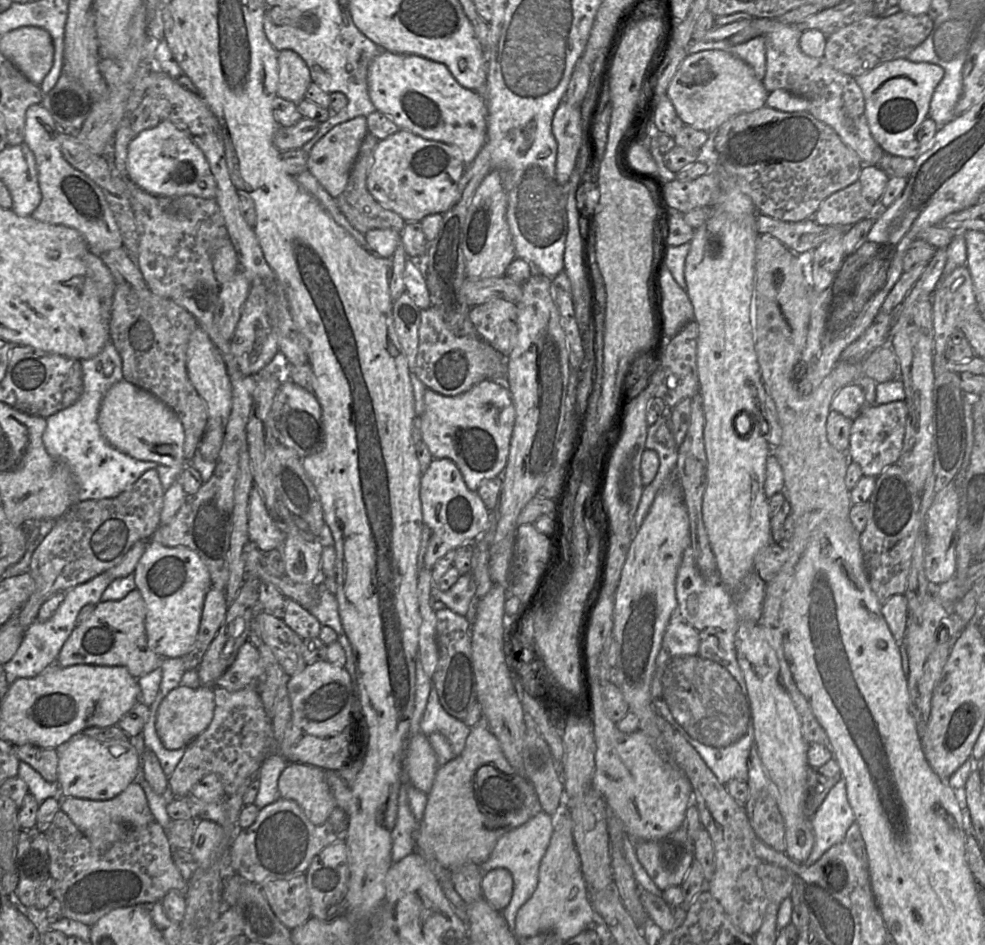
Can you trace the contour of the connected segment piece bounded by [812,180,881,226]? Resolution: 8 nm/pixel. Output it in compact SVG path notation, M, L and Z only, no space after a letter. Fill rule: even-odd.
M857 180L822 201L812 218L821 225L852 226L864 218L876 218L874 212L880 210L878 202L872 202L863 195Z

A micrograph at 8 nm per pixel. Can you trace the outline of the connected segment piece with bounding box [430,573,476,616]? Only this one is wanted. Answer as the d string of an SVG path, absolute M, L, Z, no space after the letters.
M470 573L461 575L447 591L441 591L437 586L432 586L430 592L432 599L443 602L448 609L461 616L466 616L475 595L476 583Z

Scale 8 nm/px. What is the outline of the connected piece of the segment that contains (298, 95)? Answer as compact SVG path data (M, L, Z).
M278 52L278 96L298 104L311 82L309 68L296 52Z

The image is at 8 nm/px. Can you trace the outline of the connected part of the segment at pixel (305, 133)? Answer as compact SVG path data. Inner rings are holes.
M301 118L289 127L279 127L274 135L273 143L280 151L300 149L318 132L320 122L308 118Z

